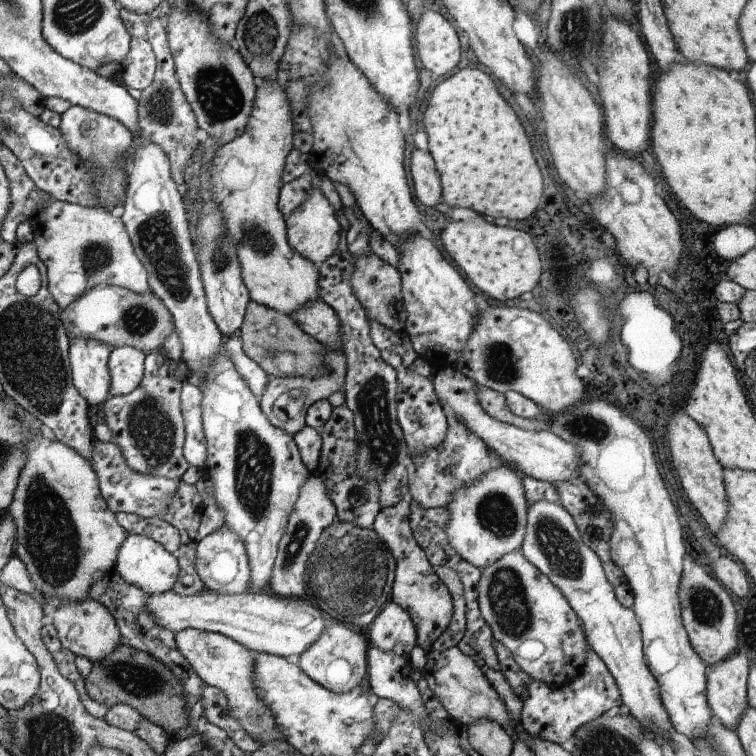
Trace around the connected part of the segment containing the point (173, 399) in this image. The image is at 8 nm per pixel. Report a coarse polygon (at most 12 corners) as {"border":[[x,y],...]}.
{"border":[[159,350],[102,410],[135,473],[180,479],[184,382]]}

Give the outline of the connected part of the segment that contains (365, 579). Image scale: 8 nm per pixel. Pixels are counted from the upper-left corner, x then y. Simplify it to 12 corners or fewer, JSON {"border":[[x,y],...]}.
{"border":[[336,518],[310,553],[314,598],[361,630],[391,602],[395,560]]}

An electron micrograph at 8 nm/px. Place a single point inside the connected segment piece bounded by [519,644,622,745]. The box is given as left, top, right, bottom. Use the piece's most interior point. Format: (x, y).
(552, 713)

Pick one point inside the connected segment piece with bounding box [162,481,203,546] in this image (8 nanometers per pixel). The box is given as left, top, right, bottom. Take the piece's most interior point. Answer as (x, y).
(185, 511)

